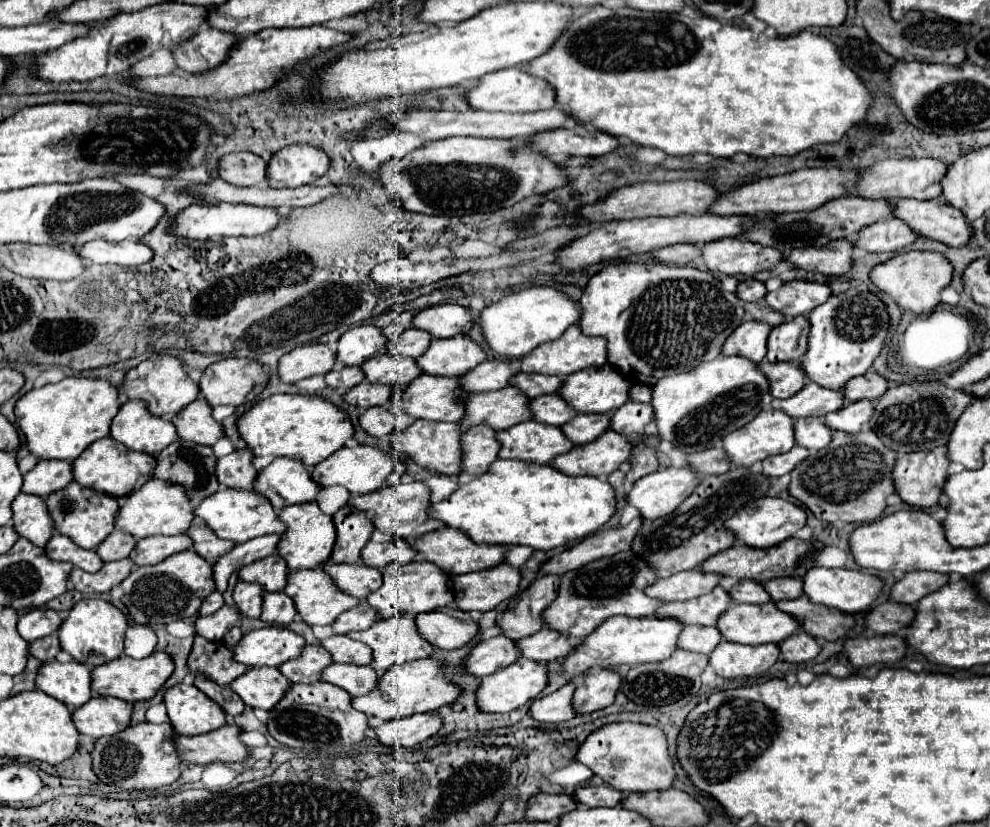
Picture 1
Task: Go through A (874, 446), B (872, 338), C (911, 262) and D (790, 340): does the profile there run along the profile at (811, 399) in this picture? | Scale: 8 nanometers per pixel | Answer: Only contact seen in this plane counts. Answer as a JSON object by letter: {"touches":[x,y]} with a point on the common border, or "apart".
{"A":"apart","B":{"touches":[822,386]},"C":"apart","D":"apart"}

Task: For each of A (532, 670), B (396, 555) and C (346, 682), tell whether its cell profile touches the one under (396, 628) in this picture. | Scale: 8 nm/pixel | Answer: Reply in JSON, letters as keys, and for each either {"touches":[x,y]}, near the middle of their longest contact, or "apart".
{"A":"apart","B":"apart","C":{"touches":[374,669]}}

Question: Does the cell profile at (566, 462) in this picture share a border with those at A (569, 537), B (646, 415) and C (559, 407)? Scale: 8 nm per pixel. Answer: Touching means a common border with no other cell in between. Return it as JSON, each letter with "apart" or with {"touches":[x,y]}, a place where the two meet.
{"A":{"touches":[577,475]},"B":{"touches":[619,433]},"C":"apart"}

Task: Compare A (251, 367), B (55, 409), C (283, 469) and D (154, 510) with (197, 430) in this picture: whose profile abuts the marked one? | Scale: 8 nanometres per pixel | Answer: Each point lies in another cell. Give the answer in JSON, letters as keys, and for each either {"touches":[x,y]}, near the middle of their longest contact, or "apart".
{"A":{"touches":[206,401]},"B":"apart","C":"apart","D":"apart"}

